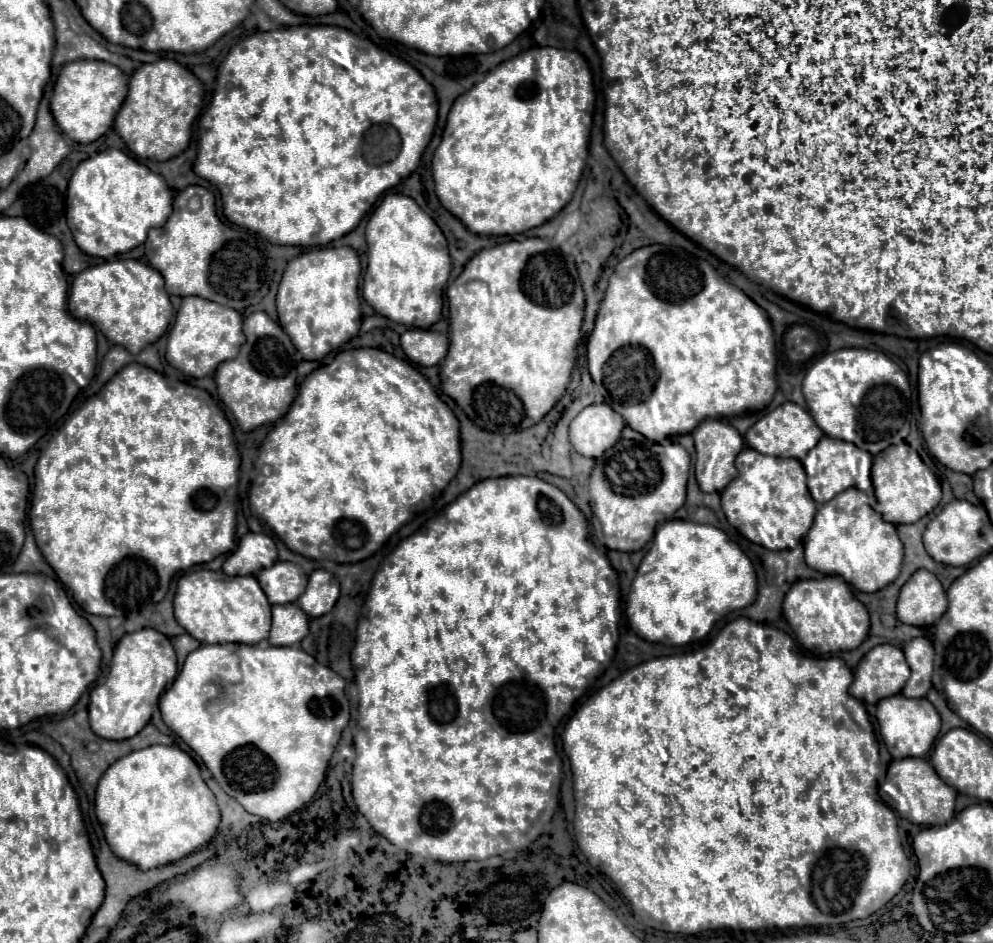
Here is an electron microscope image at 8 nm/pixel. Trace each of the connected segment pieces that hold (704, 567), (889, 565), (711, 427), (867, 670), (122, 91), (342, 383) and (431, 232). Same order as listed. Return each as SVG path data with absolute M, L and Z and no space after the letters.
M668 520L658 526L652 548L638 566L626 602L626 616L630 628L640 638L666 646L686 646L688 642L702 640L726 612L750 606L756 598L756 588L756 572L750 558L722 530L690 520Z
M848 488L818 508L814 524L806 534L804 550L806 564L812 570L838 576L860 592L876 592L892 584L900 574L904 558L896 526L884 522L870 506L869 496L858 488Z
M704 420L694 432L692 432L694 444L696 444L696 480L702 492L722 492L726 484L734 478L734 460L738 452L744 448L744 438L740 432L730 426L724 420Z
M892 644L874 646L854 668L854 682L848 694L866 704L900 694L910 676L904 652Z
M76 60L62 66L50 110L58 128L78 144L90 144L104 136L128 94L128 76L114 64L102 60Z
M356 348L356 350L344 350L338 352L336 358L314 370L304 378L300 384L300 392L290 406L288 414L276 422L276 426L268 432L266 440L262 442L260 456L254 462L256 478L250 486L250 508L266 522L278 538L292 550L312 560L334 560L334 562L360 562L372 556L382 548L382 544L398 532L410 518L410 512L416 504L422 502L424 496L438 496L448 482L456 476L460 468L460 432L458 432L458 418L454 412L438 398L430 382L406 360L400 360L380 348Z
M386 194L366 226L368 268L362 280L364 300L382 316L414 328L430 328L440 320L444 286L452 260L438 224L404 194Z

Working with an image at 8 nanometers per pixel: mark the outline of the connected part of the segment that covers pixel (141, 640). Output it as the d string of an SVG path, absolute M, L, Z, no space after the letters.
M154 628L124 634L114 648L106 682L90 692L90 728L106 740L126 740L136 736L152 716L160 694L176 678L176 654L170 640Z

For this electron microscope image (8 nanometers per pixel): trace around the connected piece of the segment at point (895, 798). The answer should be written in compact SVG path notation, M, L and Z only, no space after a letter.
M924 758L894 760L887 770L885 782L879 788L879 796L892 810L914 824L944 826L954 816L956 790L944 784Z

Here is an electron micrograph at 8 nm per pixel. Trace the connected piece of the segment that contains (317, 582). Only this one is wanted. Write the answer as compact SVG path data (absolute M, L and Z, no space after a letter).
M314 570L308 578L306 592L298 598L296 604L310 618L318 618L334 608L338 596L340 596L338 580L326 570Z

